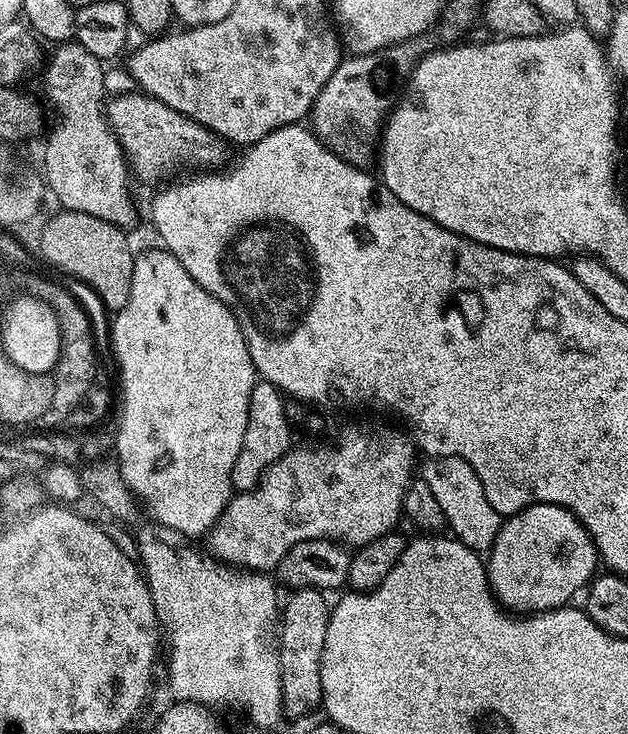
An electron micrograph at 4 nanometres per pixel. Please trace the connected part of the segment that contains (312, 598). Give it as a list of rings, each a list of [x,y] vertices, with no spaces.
[[[298,588],[287,593],[288,601],[283,601],[282,615],[278,620],[278,628],[280,624],[280,644],[278,643],[278,655],[280,658],[280,681],[282,682],[282,702],[284,703],[284,716],[308,716],[312,711],[321,707],[320,699],[322,698],[322,678],[320,671],[322,670],[322,650],[326,646],[326,626],[328,625],[328,613],[330,611],[329,601],[324,601],[325,593],[319,588]]]

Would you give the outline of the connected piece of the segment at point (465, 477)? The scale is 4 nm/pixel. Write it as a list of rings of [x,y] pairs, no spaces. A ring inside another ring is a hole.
[[[437,456],[423,462],[425,464],[422,479],[426,486],[430,486],[438,506],[442,506],[447,531],[467,548],[473,548],[477,554],[487,553],[498,538],[502,518],[498,510],[490,506],[486,490],[482,490],[482,482],[478,474],[474,474],[474,466],[457,456]]]

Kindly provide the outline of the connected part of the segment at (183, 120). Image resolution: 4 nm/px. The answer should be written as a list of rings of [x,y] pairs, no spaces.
[[[131,90],[125,96],[107,101],[108,125],[117,138],[127,159],[133,177],[140,180],[160,180],[179,164],[193,164],[196,170],[216,170],[225,163],[225,141],[206,126],[194,122],[178,110],[158,102],[153,96],[145,96],[139,90]]]

